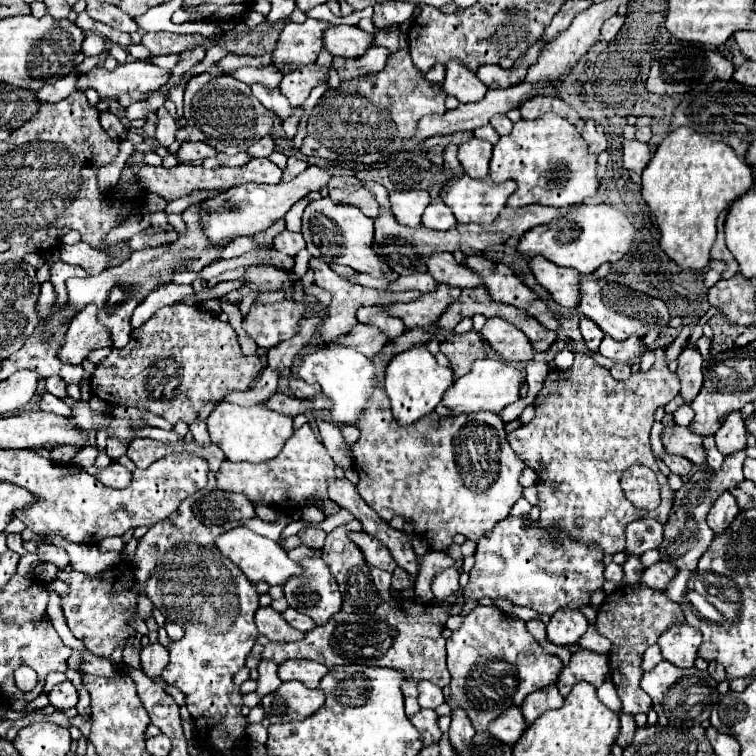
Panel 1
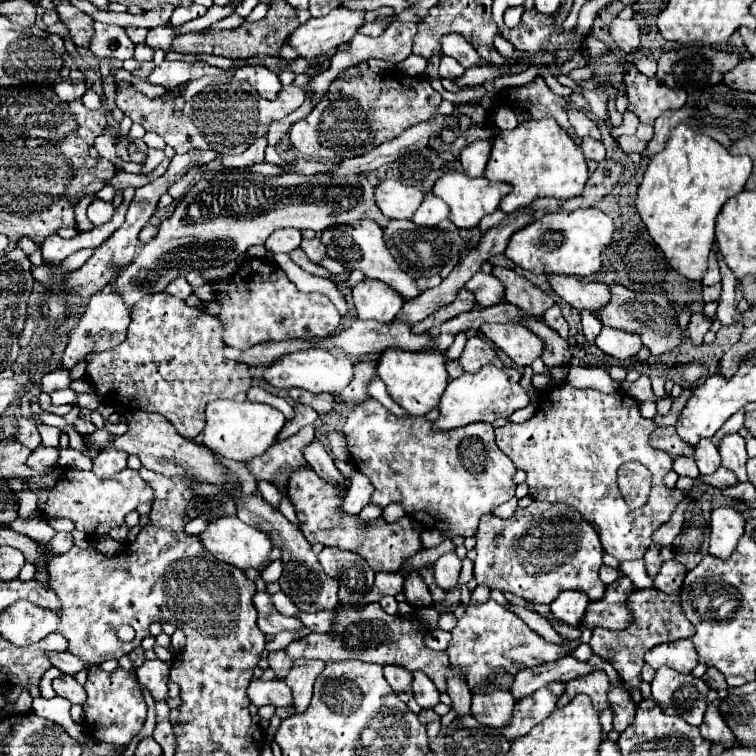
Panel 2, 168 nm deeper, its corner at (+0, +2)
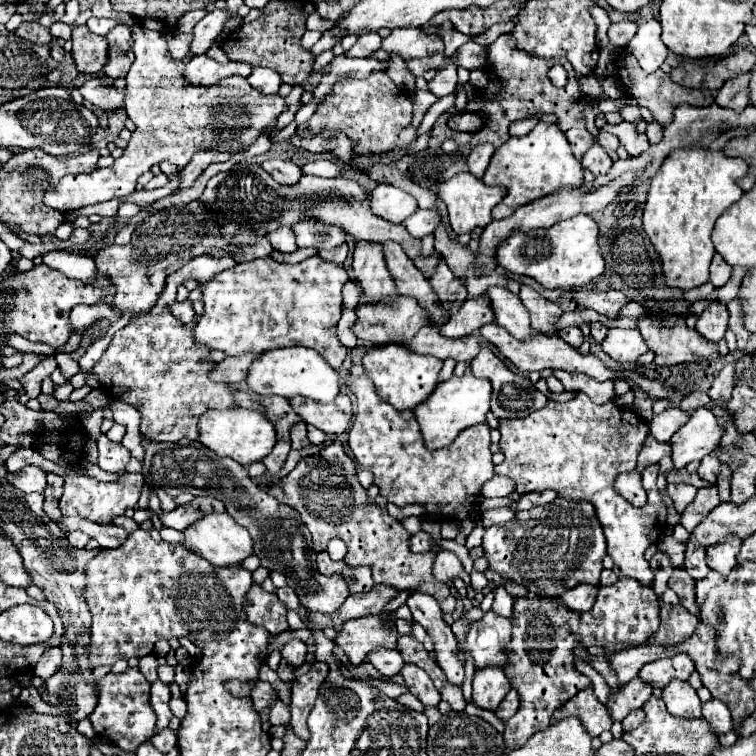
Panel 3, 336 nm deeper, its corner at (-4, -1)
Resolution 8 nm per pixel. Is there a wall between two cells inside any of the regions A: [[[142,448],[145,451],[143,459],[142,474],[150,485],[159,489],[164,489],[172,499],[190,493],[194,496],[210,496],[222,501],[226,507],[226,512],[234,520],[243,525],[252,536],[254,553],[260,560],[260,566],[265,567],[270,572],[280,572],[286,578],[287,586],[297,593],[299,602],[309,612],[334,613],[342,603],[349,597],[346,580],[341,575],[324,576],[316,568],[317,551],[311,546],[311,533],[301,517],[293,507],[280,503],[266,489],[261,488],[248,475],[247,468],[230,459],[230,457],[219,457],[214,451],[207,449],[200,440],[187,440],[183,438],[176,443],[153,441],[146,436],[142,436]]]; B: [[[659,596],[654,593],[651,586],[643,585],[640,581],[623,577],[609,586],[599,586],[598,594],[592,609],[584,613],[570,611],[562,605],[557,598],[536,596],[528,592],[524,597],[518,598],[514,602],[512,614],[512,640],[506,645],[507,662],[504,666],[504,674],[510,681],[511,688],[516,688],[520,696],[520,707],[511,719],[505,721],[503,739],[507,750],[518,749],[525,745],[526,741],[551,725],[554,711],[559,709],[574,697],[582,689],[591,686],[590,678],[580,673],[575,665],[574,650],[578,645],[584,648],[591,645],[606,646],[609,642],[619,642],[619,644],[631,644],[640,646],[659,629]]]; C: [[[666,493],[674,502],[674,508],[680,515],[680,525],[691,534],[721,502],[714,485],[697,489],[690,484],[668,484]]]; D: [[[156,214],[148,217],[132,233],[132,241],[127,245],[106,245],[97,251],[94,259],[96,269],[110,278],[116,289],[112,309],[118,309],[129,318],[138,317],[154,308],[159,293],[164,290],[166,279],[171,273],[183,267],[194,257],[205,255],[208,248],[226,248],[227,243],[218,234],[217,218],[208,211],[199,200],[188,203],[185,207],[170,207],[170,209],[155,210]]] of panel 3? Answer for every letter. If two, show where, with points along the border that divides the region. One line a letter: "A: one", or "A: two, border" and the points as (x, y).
A: one
B: one
C: two, border (698, 489), (693, 499), (679, 514)
D: one

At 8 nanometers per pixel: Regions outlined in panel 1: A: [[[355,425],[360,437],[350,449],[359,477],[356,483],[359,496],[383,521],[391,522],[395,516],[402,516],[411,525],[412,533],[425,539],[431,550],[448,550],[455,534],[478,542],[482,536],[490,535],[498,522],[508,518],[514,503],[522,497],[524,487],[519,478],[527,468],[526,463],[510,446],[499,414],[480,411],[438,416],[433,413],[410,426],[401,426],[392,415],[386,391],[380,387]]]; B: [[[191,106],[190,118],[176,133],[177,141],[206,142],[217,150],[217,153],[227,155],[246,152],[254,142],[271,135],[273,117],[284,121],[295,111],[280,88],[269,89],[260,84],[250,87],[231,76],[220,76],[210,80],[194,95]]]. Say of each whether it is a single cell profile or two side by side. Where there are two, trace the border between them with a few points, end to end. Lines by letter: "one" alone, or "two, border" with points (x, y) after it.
A: one
B: two, border (251, 87), (251, 93), (275, 116)

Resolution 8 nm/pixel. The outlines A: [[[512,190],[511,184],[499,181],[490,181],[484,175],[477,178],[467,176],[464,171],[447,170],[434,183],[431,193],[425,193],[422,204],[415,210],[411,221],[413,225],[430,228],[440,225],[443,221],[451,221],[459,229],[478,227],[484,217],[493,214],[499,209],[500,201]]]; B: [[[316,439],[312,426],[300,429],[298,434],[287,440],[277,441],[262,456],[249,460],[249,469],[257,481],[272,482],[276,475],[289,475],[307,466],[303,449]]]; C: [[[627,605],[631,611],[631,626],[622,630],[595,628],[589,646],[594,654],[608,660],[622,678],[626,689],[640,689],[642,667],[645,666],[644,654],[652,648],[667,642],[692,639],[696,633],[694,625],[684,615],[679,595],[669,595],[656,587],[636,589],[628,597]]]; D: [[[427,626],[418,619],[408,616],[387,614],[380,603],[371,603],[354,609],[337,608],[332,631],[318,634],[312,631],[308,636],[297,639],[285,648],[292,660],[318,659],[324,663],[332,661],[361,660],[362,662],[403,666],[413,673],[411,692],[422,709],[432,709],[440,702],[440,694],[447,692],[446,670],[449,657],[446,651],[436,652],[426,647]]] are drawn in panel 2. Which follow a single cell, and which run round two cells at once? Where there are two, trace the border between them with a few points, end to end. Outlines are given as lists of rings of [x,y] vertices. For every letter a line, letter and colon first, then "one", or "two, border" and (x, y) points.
A: two, border (430, 193), (433, 193), (445, 203), (448, 208), (448, 219)
B: one
C: one
D: two, border (413, 673), (416, 670), (423, 671), (441, 692)

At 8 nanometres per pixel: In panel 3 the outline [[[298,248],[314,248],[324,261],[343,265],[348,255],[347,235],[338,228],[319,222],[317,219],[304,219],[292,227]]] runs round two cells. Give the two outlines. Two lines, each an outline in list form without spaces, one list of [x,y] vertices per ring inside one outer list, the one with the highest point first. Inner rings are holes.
[[[304,219],[295,223],[292,229],[298,248],[330,250],[347,240],[347,235],[340,228],[319,222],[317,219]]]
[[[342,243],[338,247],[330,250],[318,250],[318,256],[324,261],[334,264],[343,265],[346,261],[349,247],[347,243]]]

